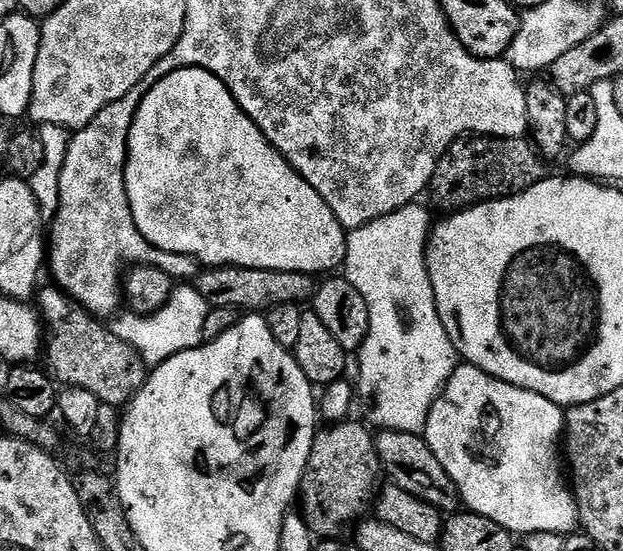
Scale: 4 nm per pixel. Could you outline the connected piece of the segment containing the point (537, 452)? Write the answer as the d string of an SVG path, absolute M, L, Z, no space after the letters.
M463 363L456 368L455 373L447 381L447 386L439 392L439 397L433 403L433 407L427 416L425 436L433 455L437 455L437 460L441 462L441 467L445 467L445 471L449 471L449 479L457 487L460 502L470 512L481 515L485 519L493 519L493 523L505 527L512 535L526 535L537 531L553 531L564 535L571 535L576 532L579 525L579 508L575 502L572 486L565 476L564 466L563 469L559 466L561 442L565 437L565 413L560 406L553 404L549 399L545 399L533 391L525 391L521 387L505 383L477 367Z

